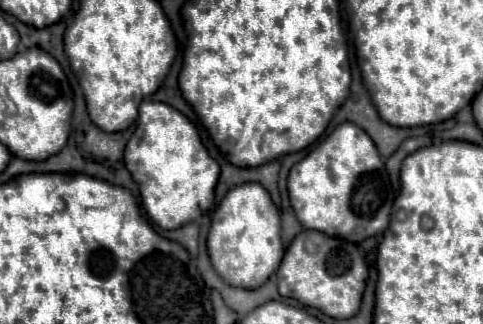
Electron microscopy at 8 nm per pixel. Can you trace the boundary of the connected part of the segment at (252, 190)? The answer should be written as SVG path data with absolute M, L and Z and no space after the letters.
M242 183L230 189L214 211L206 243L216 273L228 285L242 289L262 287L284 257L280 213L272 203L270 193L260 183Z

